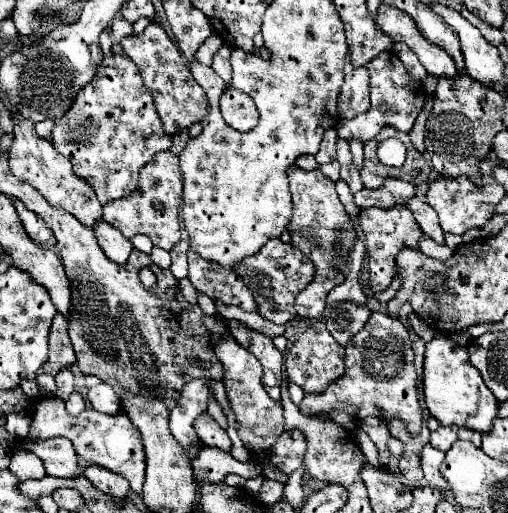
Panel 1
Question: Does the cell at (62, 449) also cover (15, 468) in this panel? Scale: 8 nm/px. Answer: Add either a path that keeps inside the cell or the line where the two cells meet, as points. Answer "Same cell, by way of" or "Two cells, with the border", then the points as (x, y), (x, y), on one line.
Two cells, with the border (26, 444), (26, 447), (29, 451), (35, 452), (42, 459), (47, 475)

